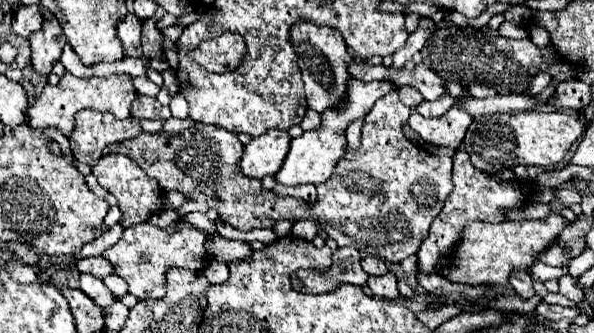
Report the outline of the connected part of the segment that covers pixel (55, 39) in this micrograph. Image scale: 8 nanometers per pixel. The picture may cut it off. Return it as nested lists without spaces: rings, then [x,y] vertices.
[[[55,17],[43,19],[41,29],[31,33],[29,41],[31,41],[31,63],[35,71],[41,75],[49,75],[53,61],[61,57],[61,51],[67,45],[59,21]]]

